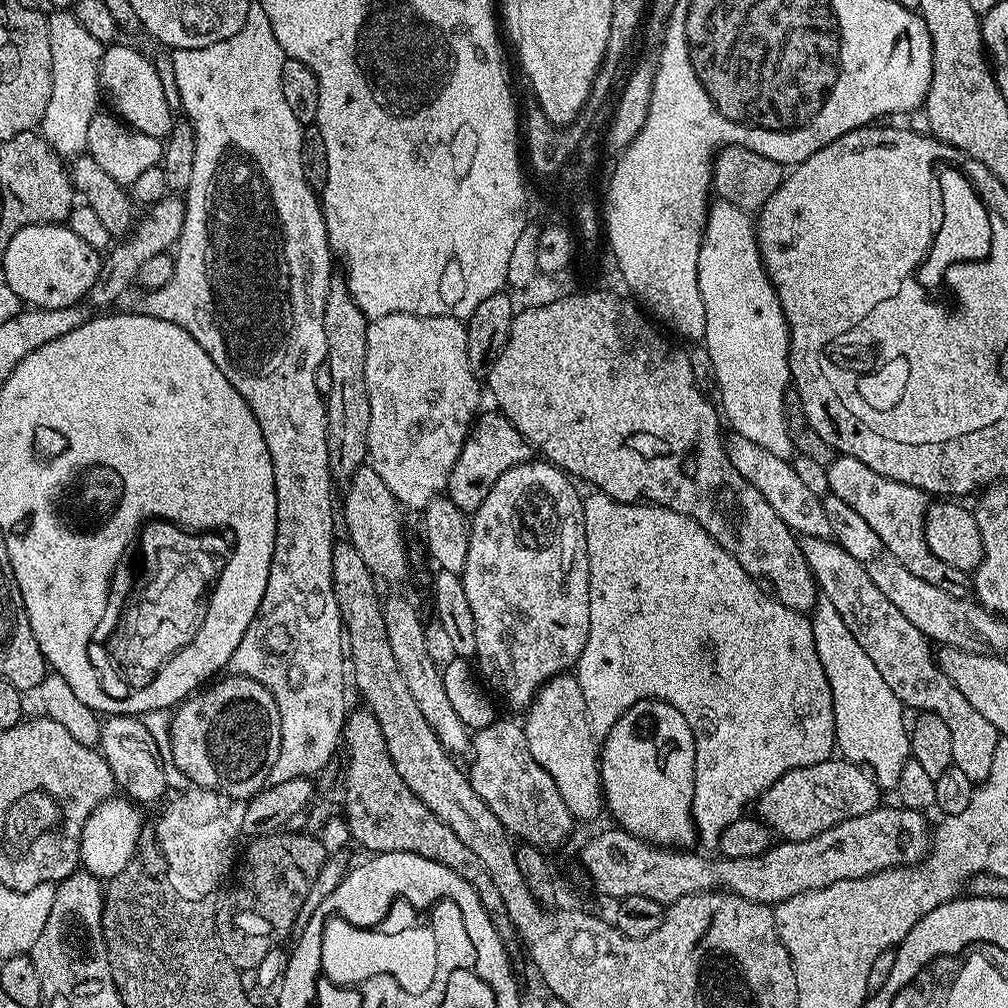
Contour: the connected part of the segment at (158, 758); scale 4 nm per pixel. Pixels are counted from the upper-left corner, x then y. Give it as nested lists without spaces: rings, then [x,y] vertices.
[[[111,716],[101,723],[100,743],[98,751],[103,756],[105,762],[110,766],[110,774],[114,774],[116,787],[128,800],[137,805],[152,804],[155,800],[163,801],[165,799],[164,791],[168,788],[168,772],[164,769],[162,755],[158,746],[155,744],[155,738],[142,726],[140,720],[135,716]]]

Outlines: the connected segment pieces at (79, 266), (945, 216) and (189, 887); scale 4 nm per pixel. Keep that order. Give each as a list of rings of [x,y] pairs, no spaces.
[[[35,224],[18,230],[18,234],[10,238],[2,264],[3,283],[8,284],[25,305],[70,308],[79,305],[87,297],[90,286],[94,286],[94,278],[98,278],[102,266],[102,256],[64,224]]]
[[[945,166],[939,169],[938,175],[940,177],[940,193],[942,194],[942,218],[940,219],[940,227],[932,234],[930,250],[920,252],[920,260],[916,260],[914,275],[909,277],[908,284],[909,287],[919,290],[921,294],[926,294],[930,298],[951,298],[960,288],[954,286],[954,282],[949,282],[948,267],[954,266],[954,262],[970,262],[978,258],[986,258],[990,234],[986,234],[984,222],[979,219],[982,210],[974,203],[974,197],[978,190],[973,186],[972,181],[967,179],[960,169],[951,166]]]
[[[195,786],[182,795],[171,798],[165,803],[165,810],[156,822],[154,838],[161,852],[159,855],[166,864],[170,865],[170,874],[174,890],[182,898],[190,901],[198,901],[200,898],[212,896],[218,886],[228,877],[231,877],[235,869],[240,845],[238,842],[243,837],[243,822],[247,803],[236,800],[226,795],[219,789],[198,788]]]

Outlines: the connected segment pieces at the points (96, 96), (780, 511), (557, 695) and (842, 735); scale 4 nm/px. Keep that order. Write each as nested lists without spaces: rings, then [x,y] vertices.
[[[52,10],[47,13],[52,59],[52,89],[46,114],[38,125],[44,140],[62,158],[75,158],[86,149],[86,133],[101,103],[100,58],[102,45],[78,22],[71,11]]]
[[[735,434],[725,439],[724,449],[728,451],[730,466],[734,466],[734,470],[738,470],[738,474],[742,474],[742,478],[746,478],[746,482],[750,482],[750,486],[754,486],[754,490],[758,490],[762,498],[766,498],[766,502],[770,502],[774,514],[778,514],[778,518],[782,518],[788,528],[801,537],[813,536],[823,540],[831,537],[832,531],[830,522],[826,519],[823,499],[815,496],[803,484],[789,461],[778,458],[776,454],[770,454],[768,450],[762,450],[760,446],[750,442],[750,438]]]
[[[561,674],[550,678],[536,691],[536,697],[526,709],[528,717],[522,720],[526,734],[526,746],[530,746],[530,754],[534,754],[534,762],[554,778],[554,786],[558,786],[558,794],[562,794],[562,802],[566,802],[566,810],[570,810],[573,821],[592,820],[605,807],[604,793],[600,786],[600,762],[598,759],[598,741],[590,734],[590,722],[586,722],[586,698],[582,698],[582,686],[578,686],[575,675]]]
[[[817,599],[810,613],[814,646],[818,650],[818,662],[826,670],[826,682],[830,682],[830,694],[834,702],[834,726],[836,748],[843,759],[871,772],[873,780],[884,790],[895,790],[902,768],[910,757],[910,728],[904,725],[906,709],[900,699],[886,686],[878,666],[870,662],[866,650],[850,634],[842,614],[834,610],[834,602]]]

